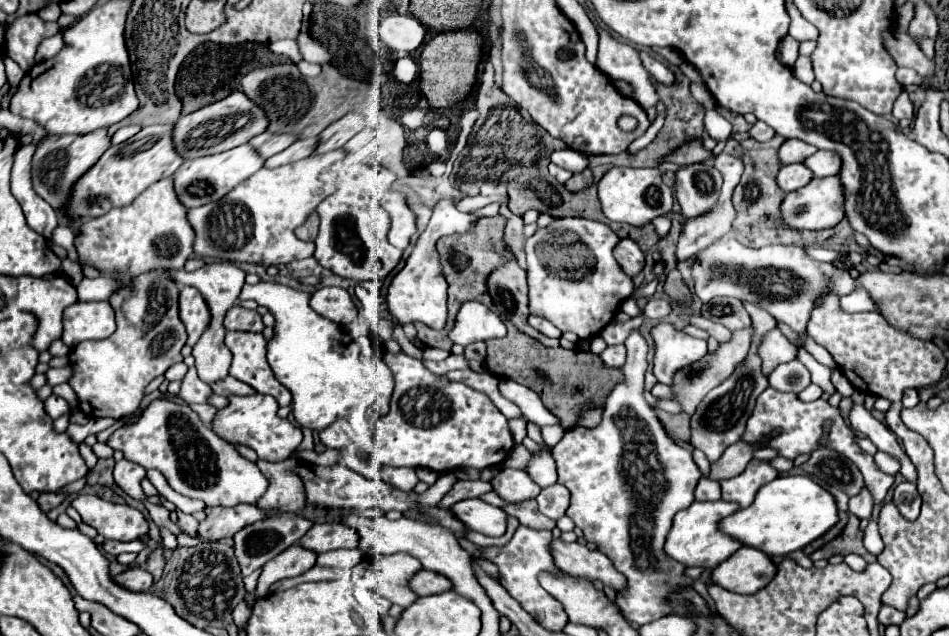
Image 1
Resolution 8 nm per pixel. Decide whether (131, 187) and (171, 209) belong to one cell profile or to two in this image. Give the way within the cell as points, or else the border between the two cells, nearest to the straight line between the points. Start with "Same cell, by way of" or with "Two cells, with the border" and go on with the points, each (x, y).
Two cells, with the border (83, 220), (104, 216), (113, 208), (128, 206), (139, 197), (139, 194), (147, 190), (149, 186), (173, 176)

